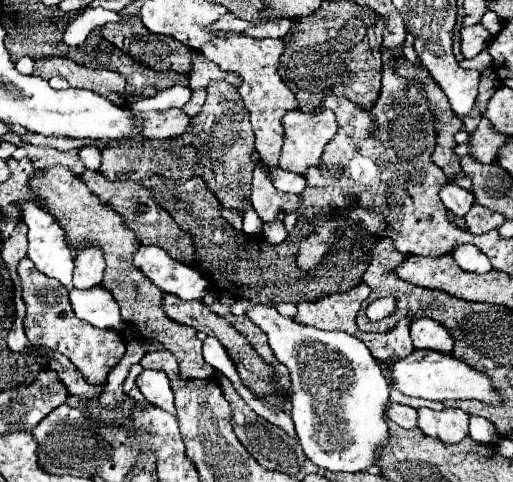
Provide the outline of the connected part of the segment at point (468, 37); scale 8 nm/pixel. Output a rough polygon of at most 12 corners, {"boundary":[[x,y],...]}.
{"boundary":[[477,24],[461,30],[463,58],[489,46],[489,32]]}

